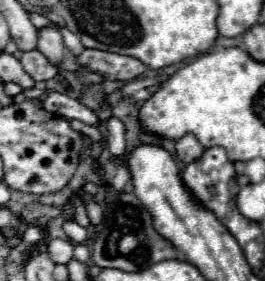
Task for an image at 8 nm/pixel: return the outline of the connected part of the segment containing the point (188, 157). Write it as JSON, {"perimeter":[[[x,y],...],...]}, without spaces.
{"perimeter":[[[184,135],[182,139],[176,141],[176,155],[184,165],[200,159],[202,153],[204,153],[204,147],[198,143],[194,135]]]}

